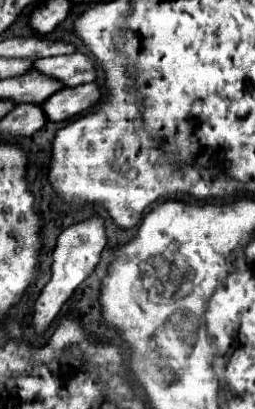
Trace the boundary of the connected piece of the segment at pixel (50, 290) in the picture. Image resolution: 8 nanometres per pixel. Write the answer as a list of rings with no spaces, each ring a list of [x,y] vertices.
[[[92,215],[76,225],[70,225],[68,229],[62,231],[62,235],[58,237],[58,245],[54,249],[54,263],[52,263],[52,279],[50,283],[42,289],[40,297],[36,299],[34,305],[34,333],[36,335],[44,335],[46,329],[50,327],[50,323],[58,317],[62,305],[72,297],[72,293],[76,291],[76,287],[94,271],[96,263],[100,261],[100,253],[106,245],[106,225],[104,219],[100,215]]]

